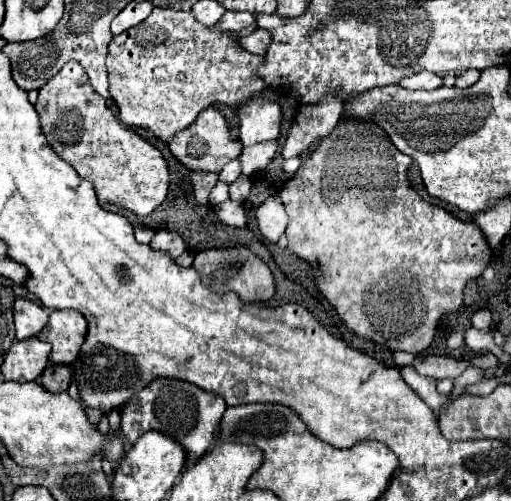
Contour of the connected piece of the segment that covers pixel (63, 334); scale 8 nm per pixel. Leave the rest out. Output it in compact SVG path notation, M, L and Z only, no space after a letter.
M76 309L52 311L48 325L38 333L38 339L52 345L50 361L62 365L72 363L86 339L86 327L88 321Z

